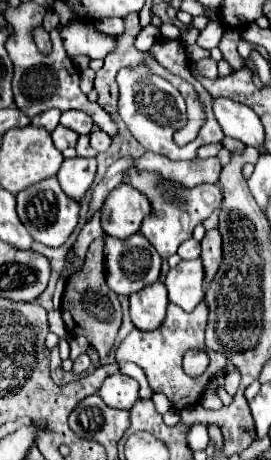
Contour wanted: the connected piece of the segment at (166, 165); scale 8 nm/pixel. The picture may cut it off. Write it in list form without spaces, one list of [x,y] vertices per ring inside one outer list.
[[[146,152],[136,160],[136,170],[138,172],[154,172],[162,180],[176,182],[184,188],[194,188],[198,184],[206,182],[218,182],[222,166],[218,164],[218,158],[208,158],[208,160],[188,160],[188,162],[174,162],[170,158],[164,158],[160,154]]]

